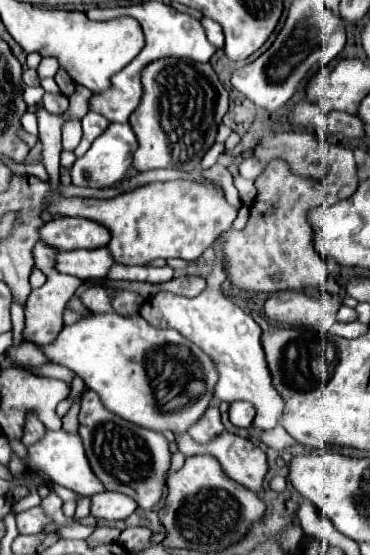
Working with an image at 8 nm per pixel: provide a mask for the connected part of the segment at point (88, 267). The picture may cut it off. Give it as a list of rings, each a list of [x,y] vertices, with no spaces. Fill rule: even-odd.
[[[109,247],[61,251],[57,255],[57,269],[79,279],[105,279],[113,265],[115,259]]]

